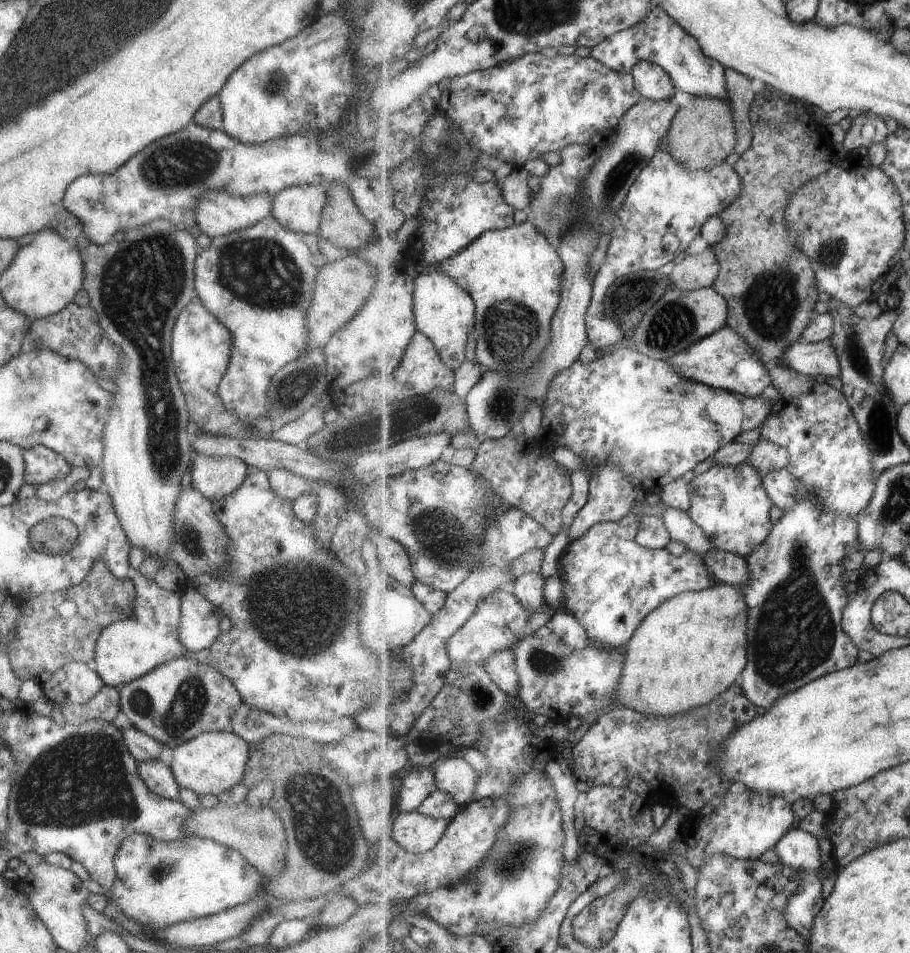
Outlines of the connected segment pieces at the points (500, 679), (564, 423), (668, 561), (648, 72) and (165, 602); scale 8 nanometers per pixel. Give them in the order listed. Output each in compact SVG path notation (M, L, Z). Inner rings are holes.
M498 652L486 662L484 668L487 675L503 692L519 697L520 674L513 652Z
M627 347L615 350L615 352L607 354L601 352L597 358L586 365L577 361L571 368L560 372L550 384L547 391L546 398L543 404L544 410L544 424L545 432L549 438L557 436L557 444L561 444L569 448L572 452L581 456L591 462L593 467L608 463L609 461L617 461L625 470L626 475L639 487L641 482L652 482L656 488L659 488L663 482L672 483L684 474L693 472L694 468L701 464L709 457L715 456L718 450L724 446L737 440L738 436L743 434L744 431L752 431L760 429L763 426L768 416L772 414L772 410L776 402L771 400L771 395L763 395L758 397L743 396L734 392L716 389L709 385L698 383L697 381L686 379L677 373L667 361L649 358L647 355L640 353L635 347Z
M635 511L618 521L605 521L596 524L577 540L571 541L559 560L559 568L564 580L565 605L578 621L587 628L593 644L607 647L609 650L622 650L634 637L641 623L664 602L684 592L697 592L713 584L704 558L687 550L681 556L674 555L669 549L650 549L636 541L640 531L643 514Z
M641 61L633 67L636 87L645 99L669 100L675 96L676 86L669 73L661 66L649 61Z
M137 571L131 580L135 598L131 616L103 628L96 638L93 658L87 662L102 684L110 687L120 687L164 662L181 657L186 651L176 635L180 617L179 591L163 590Z

